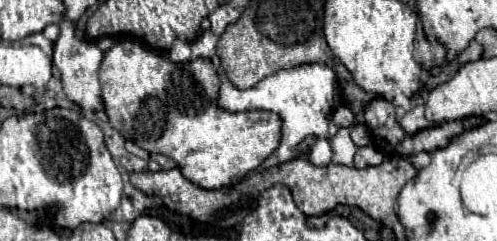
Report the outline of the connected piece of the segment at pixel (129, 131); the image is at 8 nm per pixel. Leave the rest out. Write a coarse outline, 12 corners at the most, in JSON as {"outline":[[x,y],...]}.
{"outline":[[104,53],[110,125],[198,187],[236,185],[282,121],[218,105],[210,59]]}

